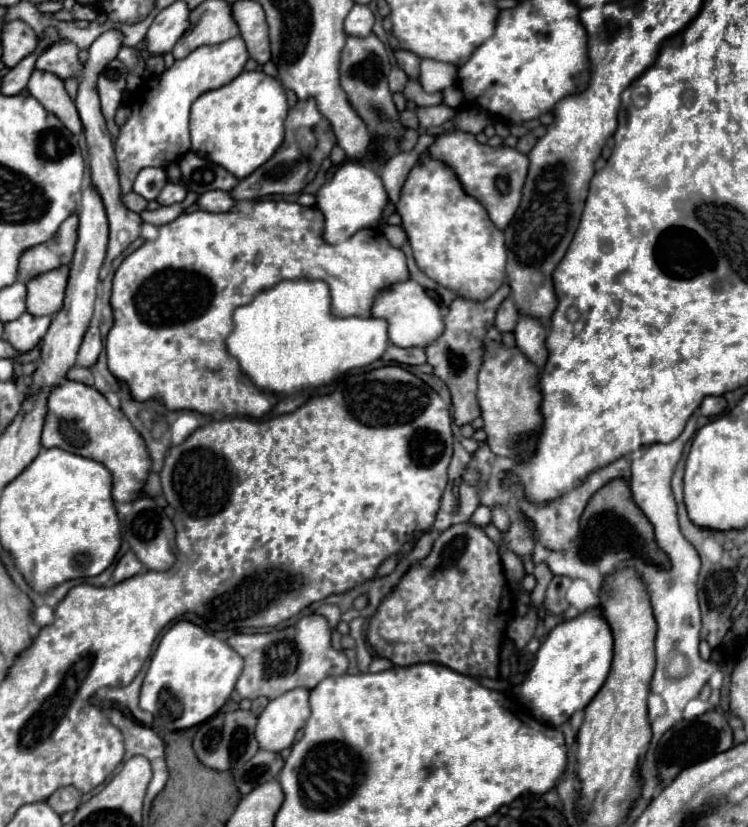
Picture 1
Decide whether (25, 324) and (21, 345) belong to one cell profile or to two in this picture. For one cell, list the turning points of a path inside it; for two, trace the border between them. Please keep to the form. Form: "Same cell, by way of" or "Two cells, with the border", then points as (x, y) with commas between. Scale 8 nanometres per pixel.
Same cell, by way of (23, 335)

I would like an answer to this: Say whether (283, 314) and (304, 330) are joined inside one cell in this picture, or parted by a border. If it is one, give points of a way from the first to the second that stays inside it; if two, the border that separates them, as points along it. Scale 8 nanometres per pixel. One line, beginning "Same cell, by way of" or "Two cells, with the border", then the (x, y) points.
Same cell, by way of (292, 326)

